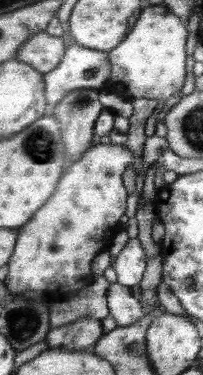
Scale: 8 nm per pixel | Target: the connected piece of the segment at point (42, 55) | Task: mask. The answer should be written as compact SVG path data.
M47 31L38 32L19 50L20 62L32 65L45 75L61 66L67 55L64 39Z

